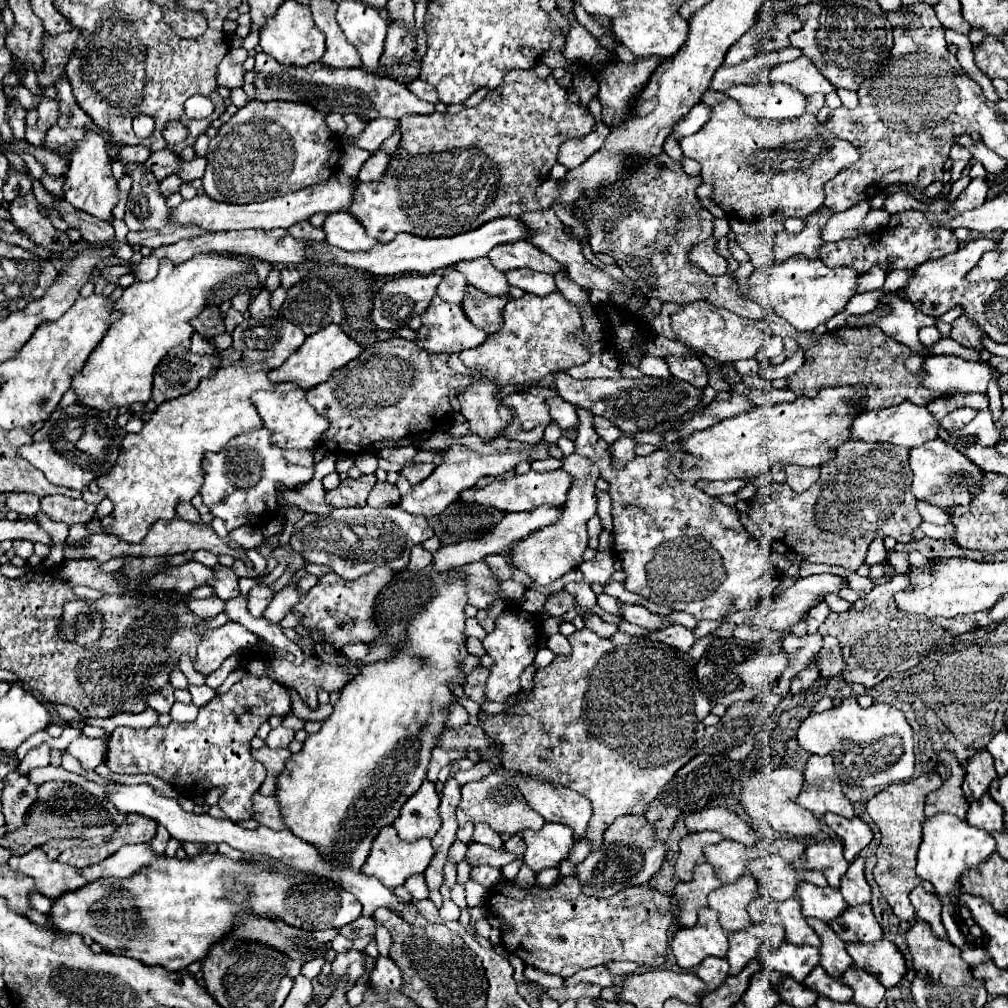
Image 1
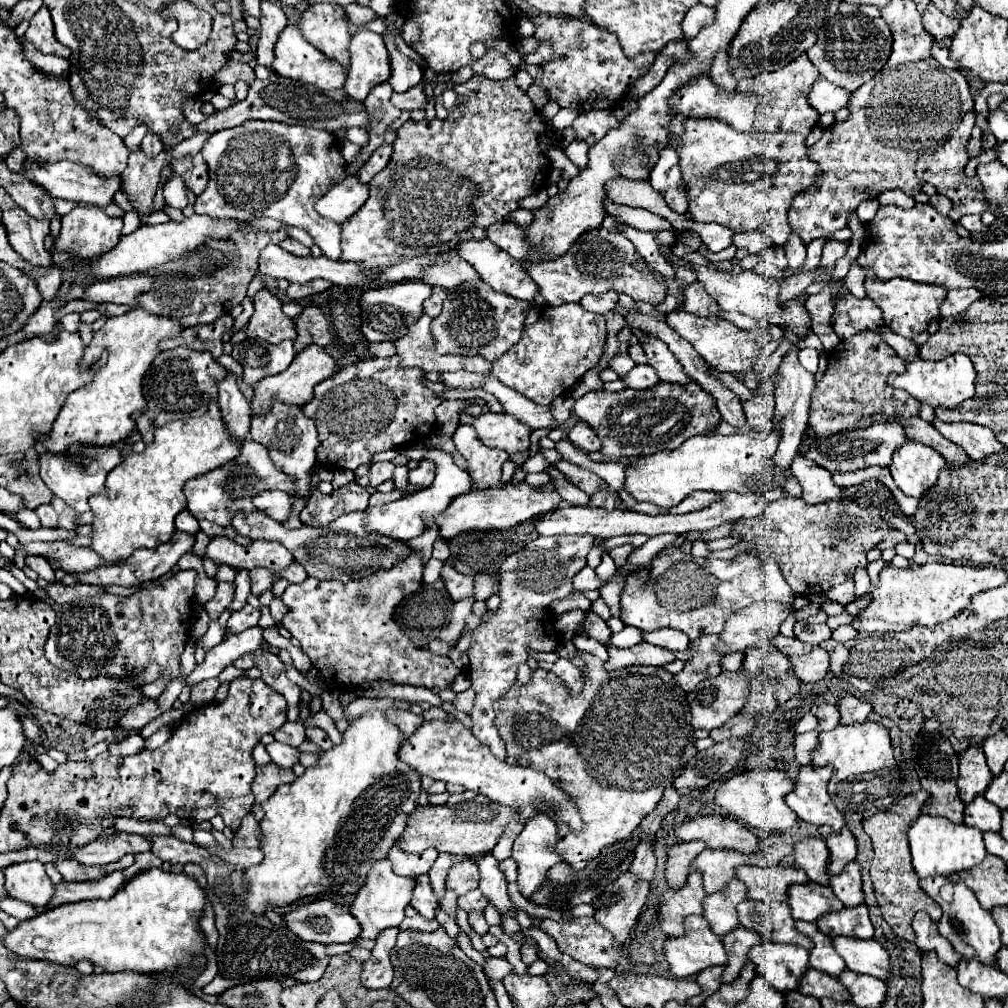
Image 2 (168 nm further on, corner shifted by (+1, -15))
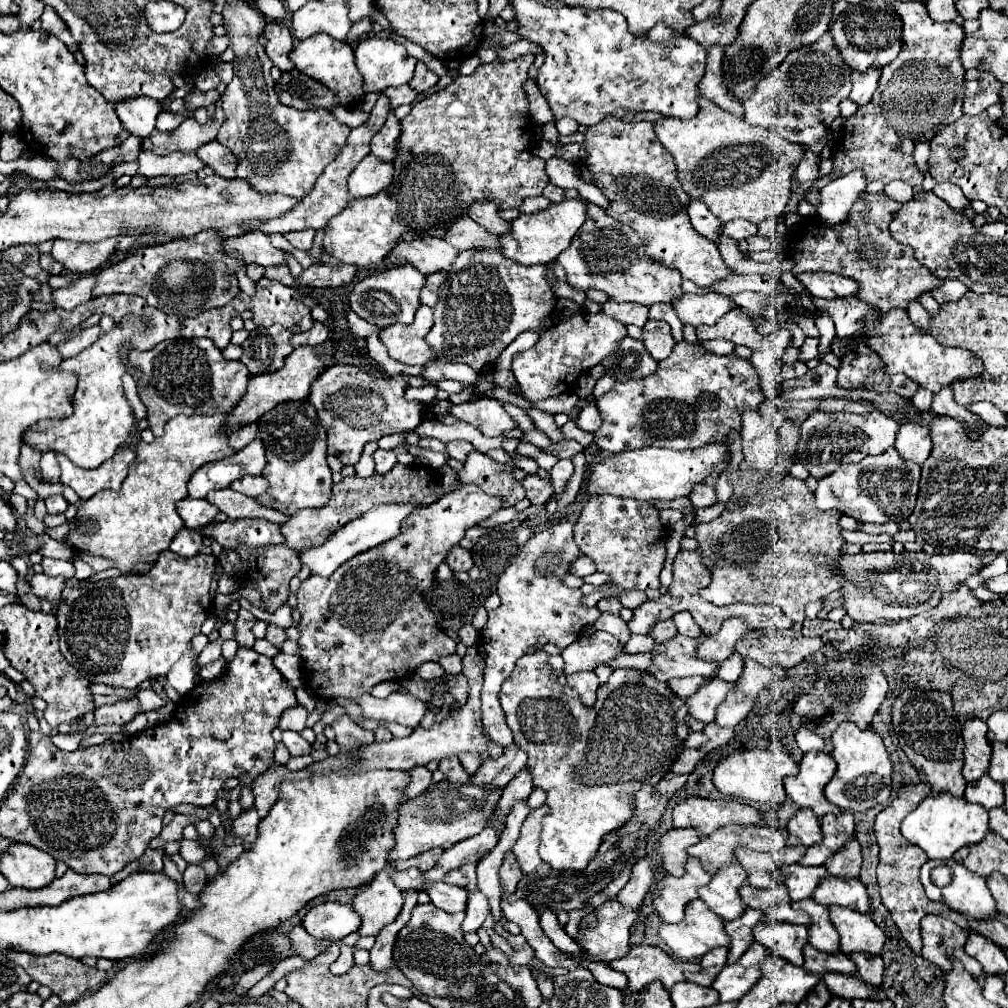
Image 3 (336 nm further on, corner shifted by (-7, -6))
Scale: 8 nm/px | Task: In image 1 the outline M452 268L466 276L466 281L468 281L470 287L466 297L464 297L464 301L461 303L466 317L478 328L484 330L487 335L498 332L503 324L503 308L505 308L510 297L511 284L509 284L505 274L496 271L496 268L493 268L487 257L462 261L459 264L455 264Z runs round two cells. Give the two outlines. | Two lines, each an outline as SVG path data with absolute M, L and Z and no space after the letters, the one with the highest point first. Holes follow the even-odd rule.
M487 257L475 258L455 264L453 269L466 276L469 287L481 290L487 296L510 297L510 285L503 272L496 271Z
M471 287L461 303L466 317L487 335L495 334L503 324L503 308L508 298L487 296Z

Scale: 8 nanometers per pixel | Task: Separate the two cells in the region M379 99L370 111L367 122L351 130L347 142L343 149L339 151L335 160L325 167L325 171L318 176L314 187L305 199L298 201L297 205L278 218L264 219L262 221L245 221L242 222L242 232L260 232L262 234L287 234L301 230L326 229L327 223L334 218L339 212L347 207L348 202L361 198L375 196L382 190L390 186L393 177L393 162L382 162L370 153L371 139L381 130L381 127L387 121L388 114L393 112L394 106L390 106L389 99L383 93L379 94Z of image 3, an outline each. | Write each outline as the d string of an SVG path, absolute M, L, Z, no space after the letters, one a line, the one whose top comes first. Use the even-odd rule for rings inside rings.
M383 93L379 94L379 99L374 105L373 110L370 111L370 116L367 119L367 122L361 124L357 128L351 130L349 137L347 137L347 142L343 149L339 151L335 160L328 164L325 167L325 171L318 176L317 181L314 184L314 187L311 190L305 199L298 201L297 205L291 208L288 212L284 212L283 215L278 218L264 219L262 221L245 221L242 222L242 232L251 233L251 232L260 232L262 234L287 234L288 232L296 232L301 230L313 229L319 230L326 229L327 223L334 218L339 212L344 210L347 207L348 201L348 189L347 181L353 169L357 167L357 164L368 156L370 153L370 143L371 139L375 137L375 134L381 130L381 127L387 121L388 114L393 112L394 106L390 106L389 99L386 98Z
M369 153L353 169L347 181L348 202L375 196L390 186L393 177L393 162L382 162Z

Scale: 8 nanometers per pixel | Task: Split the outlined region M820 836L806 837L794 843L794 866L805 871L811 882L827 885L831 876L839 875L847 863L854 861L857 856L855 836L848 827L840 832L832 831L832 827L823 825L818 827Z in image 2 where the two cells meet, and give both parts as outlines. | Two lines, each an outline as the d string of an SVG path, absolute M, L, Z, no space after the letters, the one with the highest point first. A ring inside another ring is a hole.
M827 825L818 827L818 830L830 855L827 871L831 876L839 875L847 863L854 861L857 856L855 836L846 826L840 832L832 831L832 827Z
M820 836L806 837L794 843L794 866L805 871L811 882L827 885L831 878L827 871L829 851Z

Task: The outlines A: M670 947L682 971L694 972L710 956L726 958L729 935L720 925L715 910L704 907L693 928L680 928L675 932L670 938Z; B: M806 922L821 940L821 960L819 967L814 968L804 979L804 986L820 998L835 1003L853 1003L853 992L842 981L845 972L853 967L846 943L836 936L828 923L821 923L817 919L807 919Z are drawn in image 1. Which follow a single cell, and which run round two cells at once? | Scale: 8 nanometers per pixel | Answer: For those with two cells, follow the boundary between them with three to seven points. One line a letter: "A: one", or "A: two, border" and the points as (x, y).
A: one
B: two, border (819, 967), (832, 978), (841, 979)

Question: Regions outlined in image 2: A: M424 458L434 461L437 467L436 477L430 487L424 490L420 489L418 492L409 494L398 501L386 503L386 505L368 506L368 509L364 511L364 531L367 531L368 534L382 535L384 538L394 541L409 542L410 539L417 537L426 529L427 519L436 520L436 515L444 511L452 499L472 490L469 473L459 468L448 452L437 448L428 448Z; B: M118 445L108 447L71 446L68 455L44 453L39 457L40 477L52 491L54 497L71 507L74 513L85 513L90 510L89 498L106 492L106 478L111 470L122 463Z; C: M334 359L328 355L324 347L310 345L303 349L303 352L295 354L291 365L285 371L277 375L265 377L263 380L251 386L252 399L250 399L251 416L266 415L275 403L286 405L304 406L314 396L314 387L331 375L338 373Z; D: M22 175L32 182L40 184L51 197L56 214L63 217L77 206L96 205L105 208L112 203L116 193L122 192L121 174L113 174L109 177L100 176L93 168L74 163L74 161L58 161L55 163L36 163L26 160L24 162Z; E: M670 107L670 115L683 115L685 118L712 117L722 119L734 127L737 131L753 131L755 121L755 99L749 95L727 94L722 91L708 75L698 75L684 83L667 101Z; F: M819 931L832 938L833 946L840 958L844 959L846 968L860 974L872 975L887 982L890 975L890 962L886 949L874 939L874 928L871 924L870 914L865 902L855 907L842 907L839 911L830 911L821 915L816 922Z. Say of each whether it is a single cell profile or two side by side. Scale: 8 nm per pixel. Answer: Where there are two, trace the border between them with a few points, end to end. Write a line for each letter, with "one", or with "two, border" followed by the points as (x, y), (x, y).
A: one
B: one
C: one
D: two, border (50, 196), (58, 196), (75, 201), (82, 200), (91, 205)
E: one
F: two, border (831, 937), (842, 934), (858, 938), (873, 938)

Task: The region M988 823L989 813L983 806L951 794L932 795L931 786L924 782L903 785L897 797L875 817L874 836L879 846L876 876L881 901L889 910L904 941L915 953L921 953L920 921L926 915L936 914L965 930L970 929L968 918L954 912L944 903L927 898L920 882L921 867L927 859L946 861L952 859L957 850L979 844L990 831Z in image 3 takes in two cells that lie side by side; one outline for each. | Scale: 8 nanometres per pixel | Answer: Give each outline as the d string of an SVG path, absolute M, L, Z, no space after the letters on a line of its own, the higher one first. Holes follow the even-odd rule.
M927 783L903 785L898 790L897 797L890 801L879 812L874 821L874 836L879 846L878 865L876 866L877 883L880 889L882 904L889 910L893 923L896 924L904 941L908 946L920 954L922 949L922 937L920 936L920 921L926 915L936 914L948 918L961 928L970 929L970 921L965 916L954 912L944 903L929 900L920 882L920 869L927 862L927 855L919 846L909 842L901 835L900 826L903 819L914 810L927 796L932 795L931 786Z
M951 794L930 795L903 819L900 826L904 838L924 850L928 859L946 861L952 859L957 850L979 844L989 833L989 813L979 804L967 802Z

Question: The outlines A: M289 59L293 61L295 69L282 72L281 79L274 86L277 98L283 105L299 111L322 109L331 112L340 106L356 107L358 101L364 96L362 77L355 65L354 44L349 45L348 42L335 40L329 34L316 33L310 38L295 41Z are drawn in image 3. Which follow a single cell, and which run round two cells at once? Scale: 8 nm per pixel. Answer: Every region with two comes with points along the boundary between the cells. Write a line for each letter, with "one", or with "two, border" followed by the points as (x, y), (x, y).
A: two, border (295, 69), (324, 84), (342, 105)

